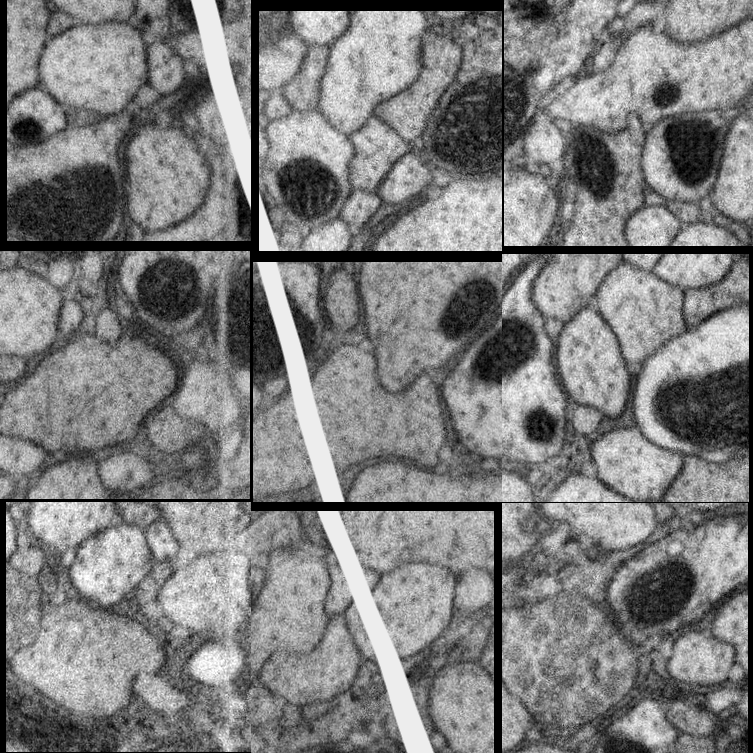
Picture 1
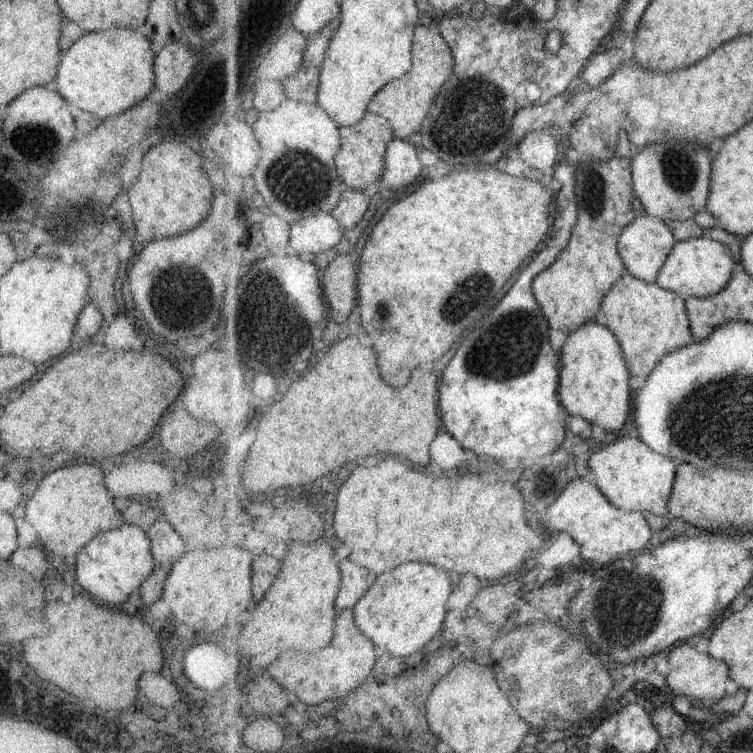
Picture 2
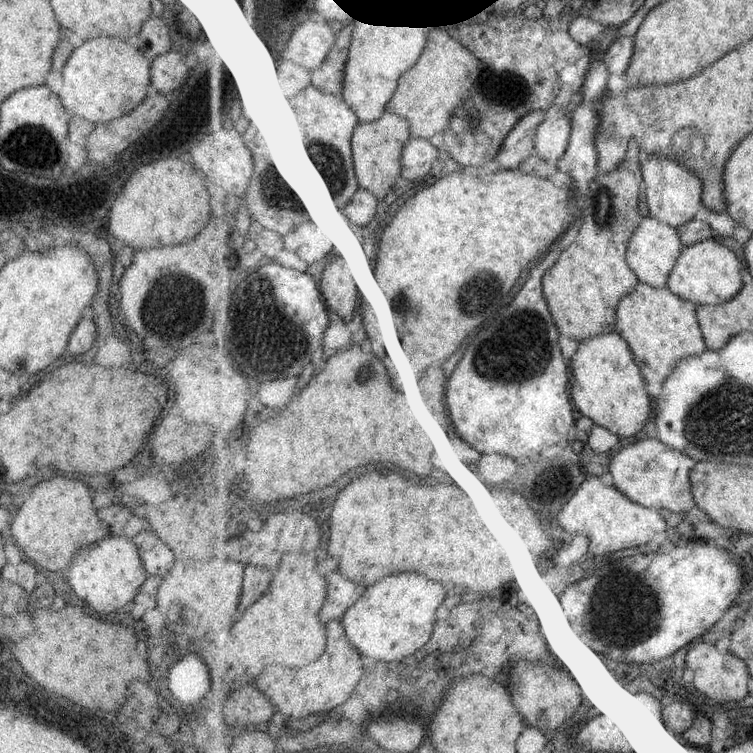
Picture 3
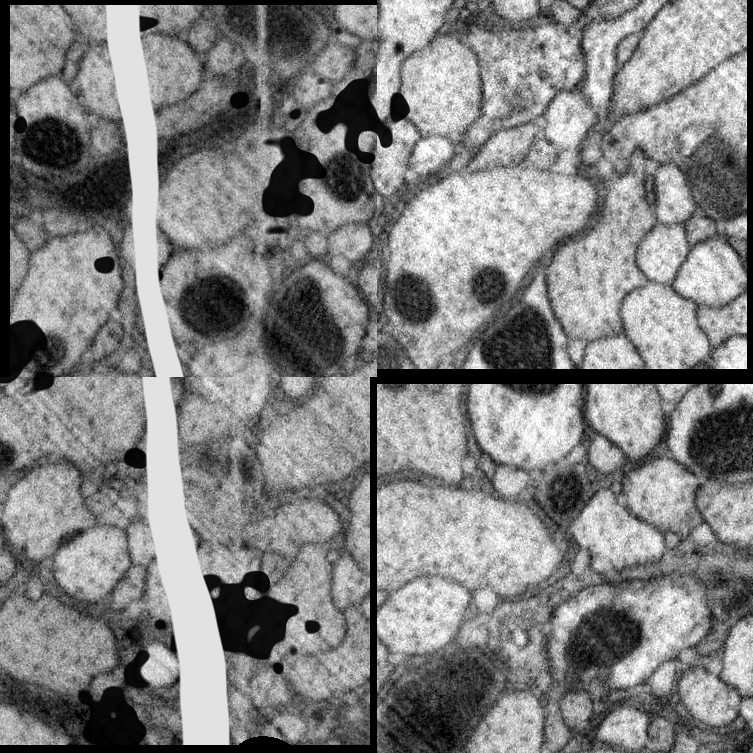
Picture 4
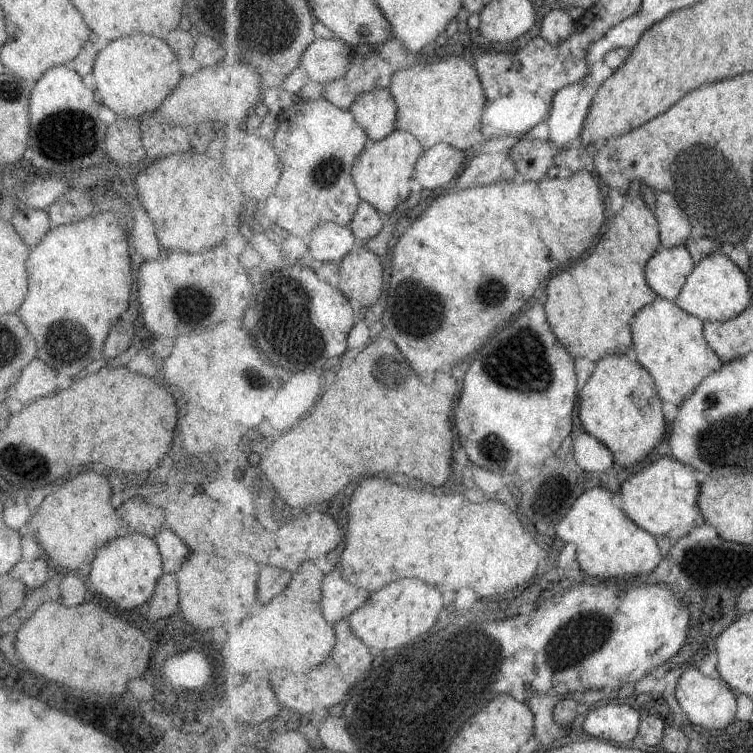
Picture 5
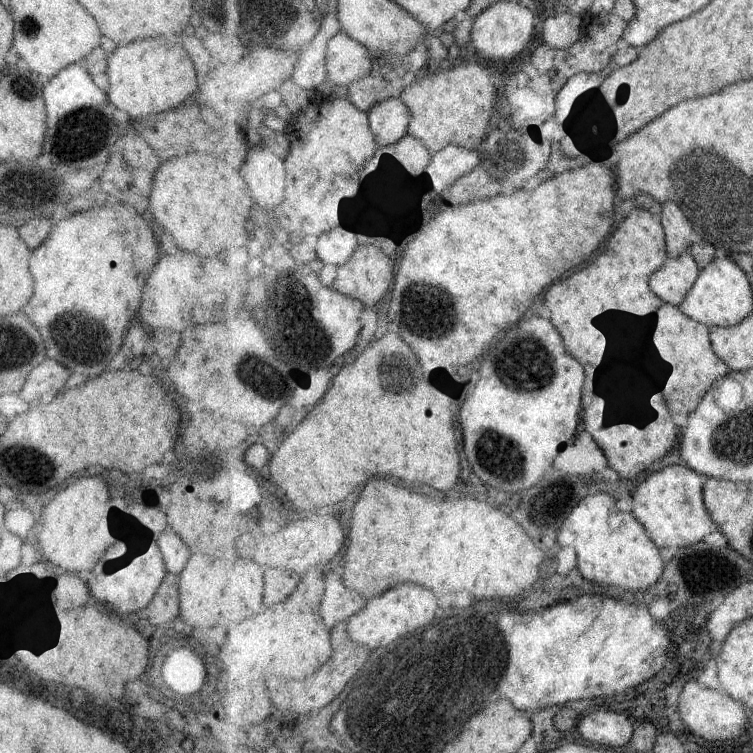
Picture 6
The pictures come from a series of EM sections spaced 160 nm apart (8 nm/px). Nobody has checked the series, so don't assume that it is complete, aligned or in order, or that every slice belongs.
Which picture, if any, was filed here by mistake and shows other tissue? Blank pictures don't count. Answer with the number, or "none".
none

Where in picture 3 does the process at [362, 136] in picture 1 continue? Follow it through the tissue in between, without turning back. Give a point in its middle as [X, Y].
[378, 148]

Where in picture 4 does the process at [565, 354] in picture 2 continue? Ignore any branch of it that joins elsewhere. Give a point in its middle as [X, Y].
[623, 402]

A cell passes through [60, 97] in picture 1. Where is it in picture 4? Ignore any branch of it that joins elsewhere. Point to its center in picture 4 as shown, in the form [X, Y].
[153, 71]

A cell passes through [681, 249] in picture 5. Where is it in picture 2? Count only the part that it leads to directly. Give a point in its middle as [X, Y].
[646, 245]

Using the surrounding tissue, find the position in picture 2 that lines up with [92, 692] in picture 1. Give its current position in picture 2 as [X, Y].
[105, 687]

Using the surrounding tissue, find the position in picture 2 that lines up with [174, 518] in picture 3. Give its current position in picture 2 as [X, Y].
[187, 510]

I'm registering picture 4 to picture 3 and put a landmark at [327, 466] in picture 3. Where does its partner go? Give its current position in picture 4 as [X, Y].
[339, 452]

